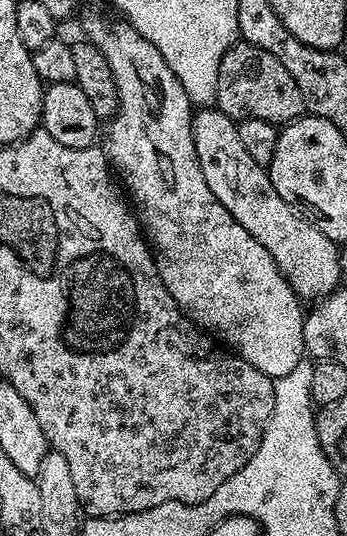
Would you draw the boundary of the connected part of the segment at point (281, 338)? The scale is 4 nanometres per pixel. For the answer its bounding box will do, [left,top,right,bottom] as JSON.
[82,17,306,379]

